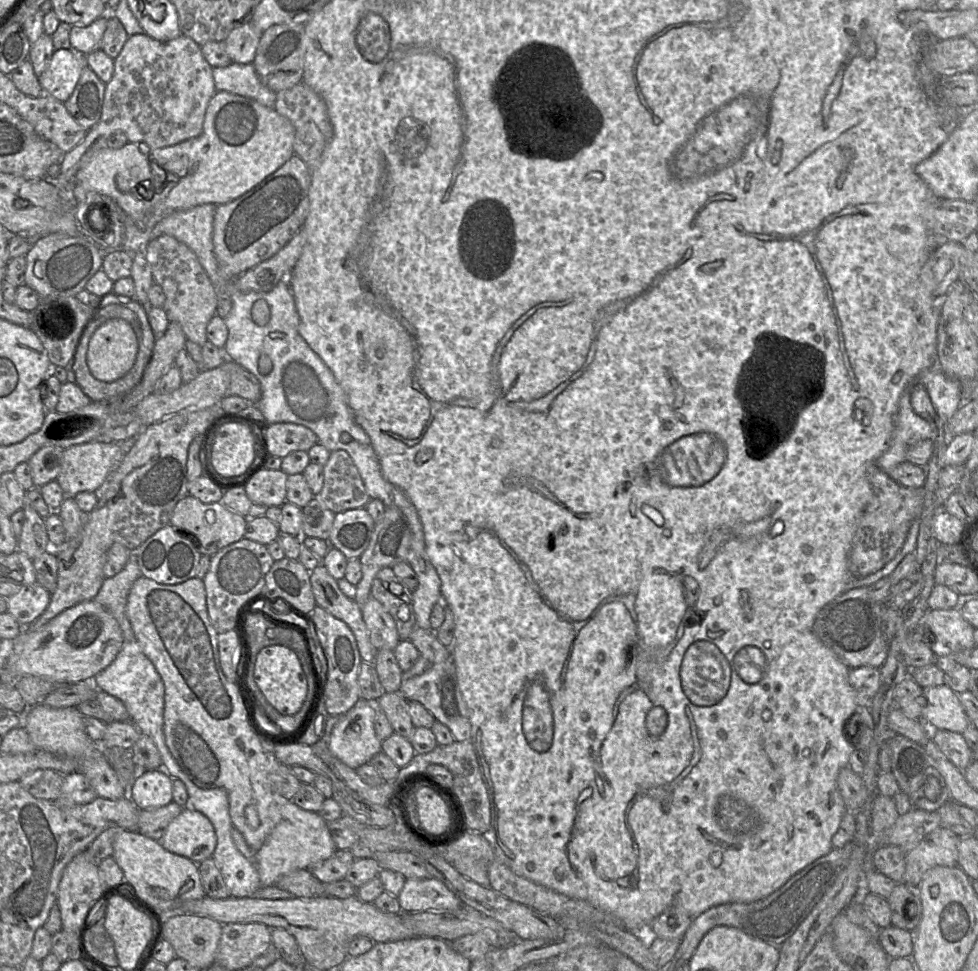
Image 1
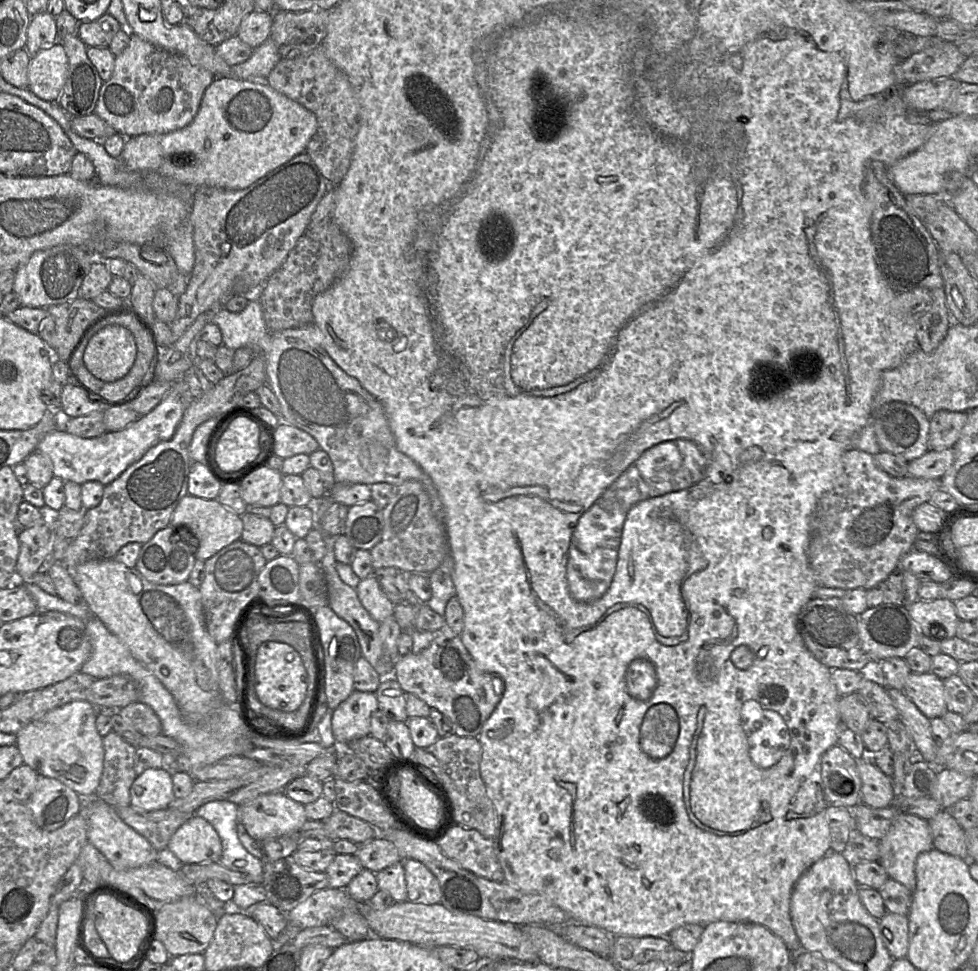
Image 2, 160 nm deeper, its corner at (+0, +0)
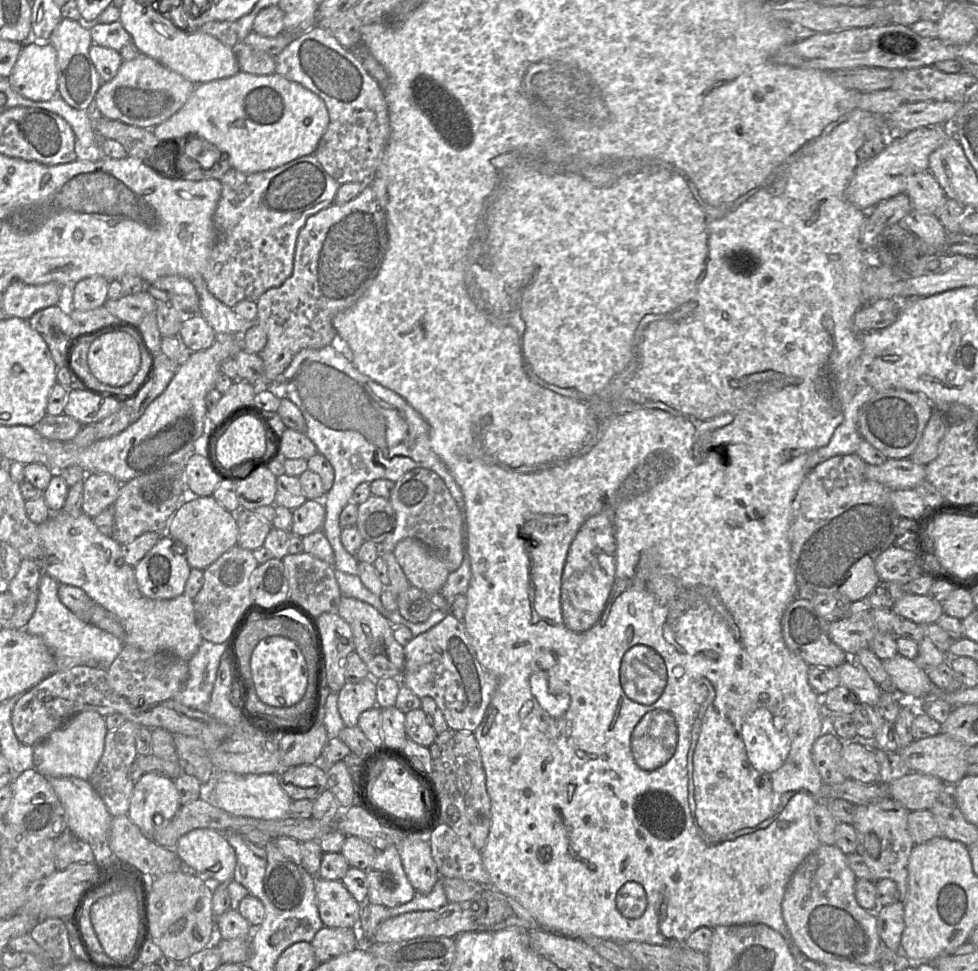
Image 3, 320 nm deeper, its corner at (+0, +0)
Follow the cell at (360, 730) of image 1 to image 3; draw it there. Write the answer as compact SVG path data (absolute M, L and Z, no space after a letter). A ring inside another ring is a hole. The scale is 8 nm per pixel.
M367 677L358 683L345 683L338 692L338 711L347 727L358 724L359 716L377 706L376 680Z

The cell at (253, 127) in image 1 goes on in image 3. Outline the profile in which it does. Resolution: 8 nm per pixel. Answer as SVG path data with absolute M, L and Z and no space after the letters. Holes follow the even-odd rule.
M239 71L236 75L228 78L223 78L223 79L196 85L196 88L194 89L194 91L192 92L186 103L170 118L168 118L167 120L165 120L164 122L157 125L151 130L155 135L155 137L159 139L162 144L168 144L165 145L166 147L168 147L168 149L166 149L166 151L168 152L174 152L175 148L177 148L180 145L179 142L168 142L168 141L180 139L187 135L193 134L206 143L203 144L204 147L209 149L208 145L212 145L221 153L226 153L228 156L231 169L235 169L243 173L251 174L251 173L268 171L277 168L279 166L282 166L301 156L314 154L320 139L322 138L324 132L326 131L329 125L329 121L330 121L330 117L324 101L315 93L306 89L302 85L290 81L277 73L273 73L270 75L255 75L255 74L249 74L243 71Z

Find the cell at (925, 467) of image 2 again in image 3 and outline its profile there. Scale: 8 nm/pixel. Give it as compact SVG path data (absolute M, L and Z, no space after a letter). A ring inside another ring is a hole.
M909 458L890 459L881 465L867 464L866 477L889 489L915 488L926 480L925 466L914 463Z

